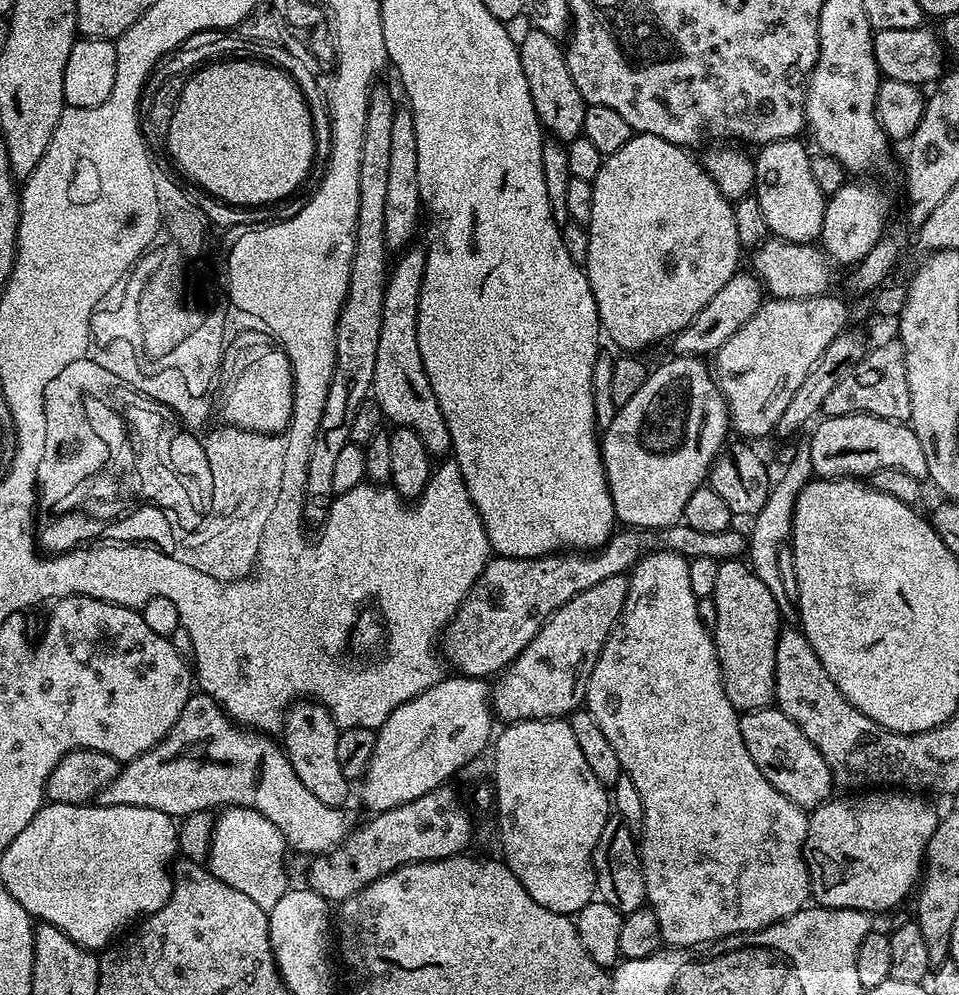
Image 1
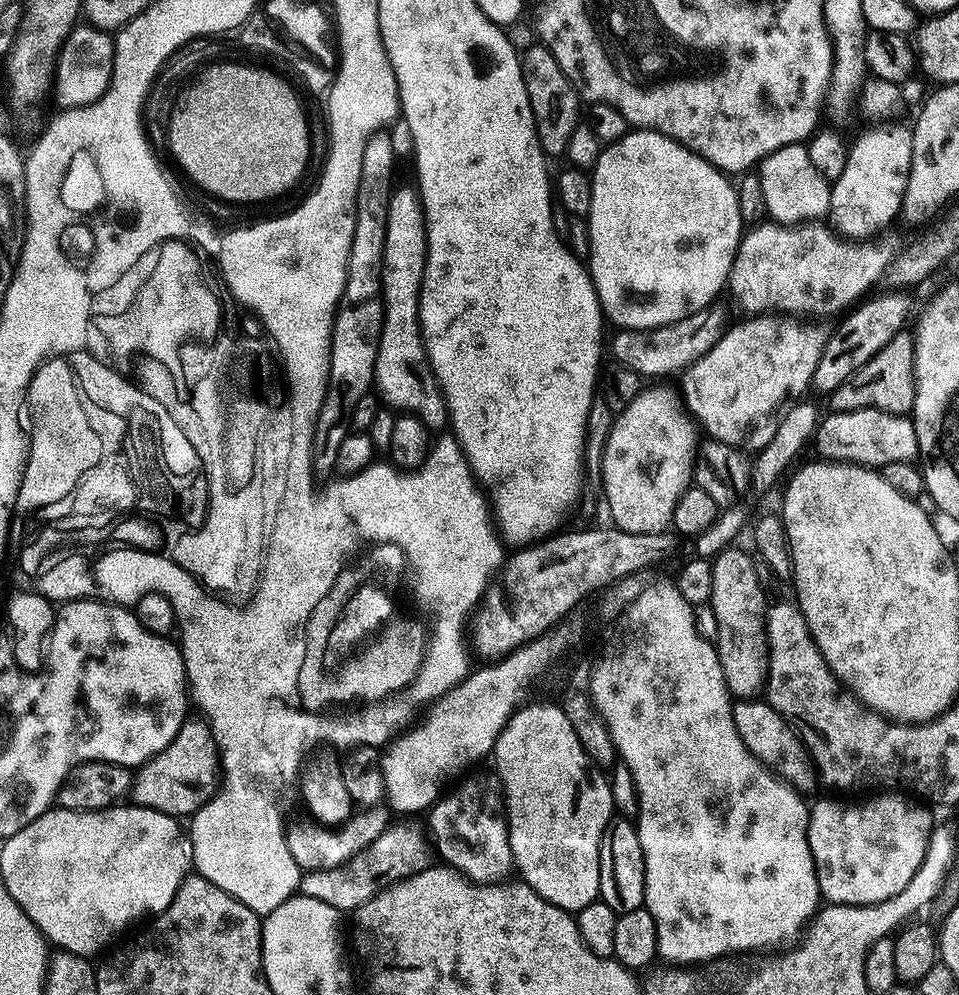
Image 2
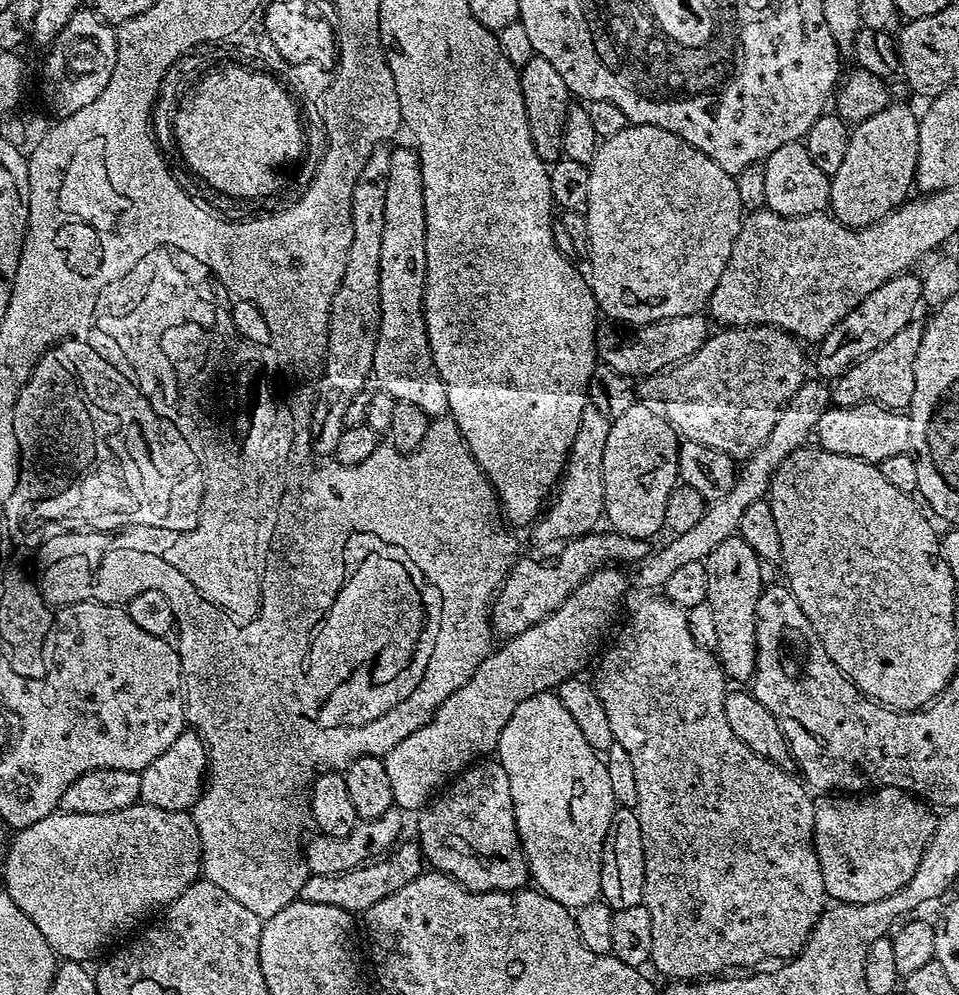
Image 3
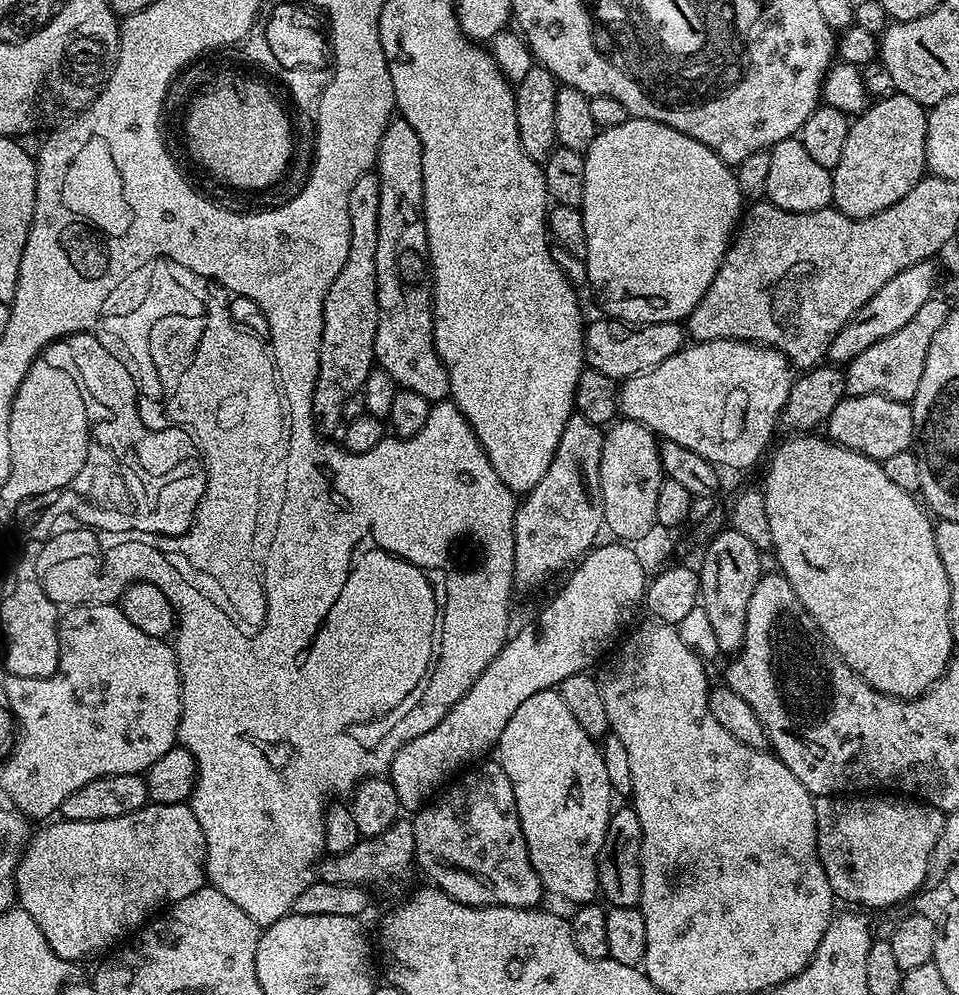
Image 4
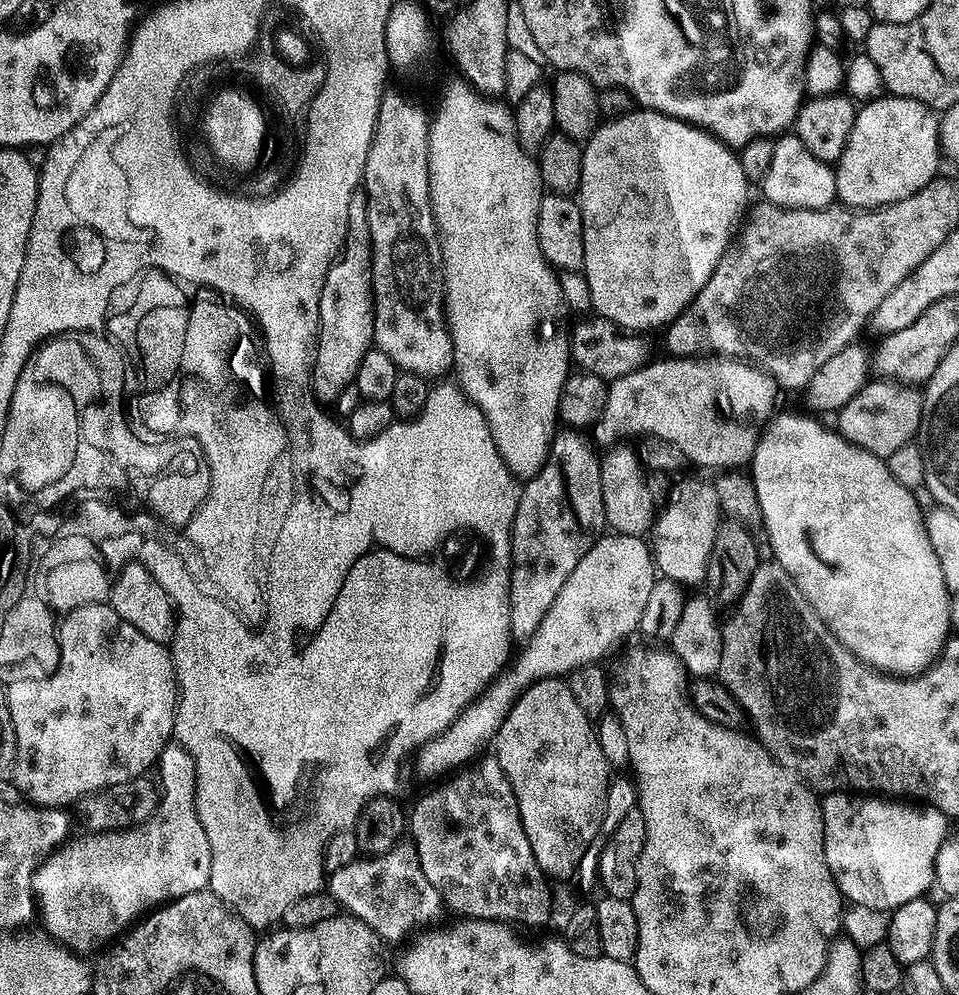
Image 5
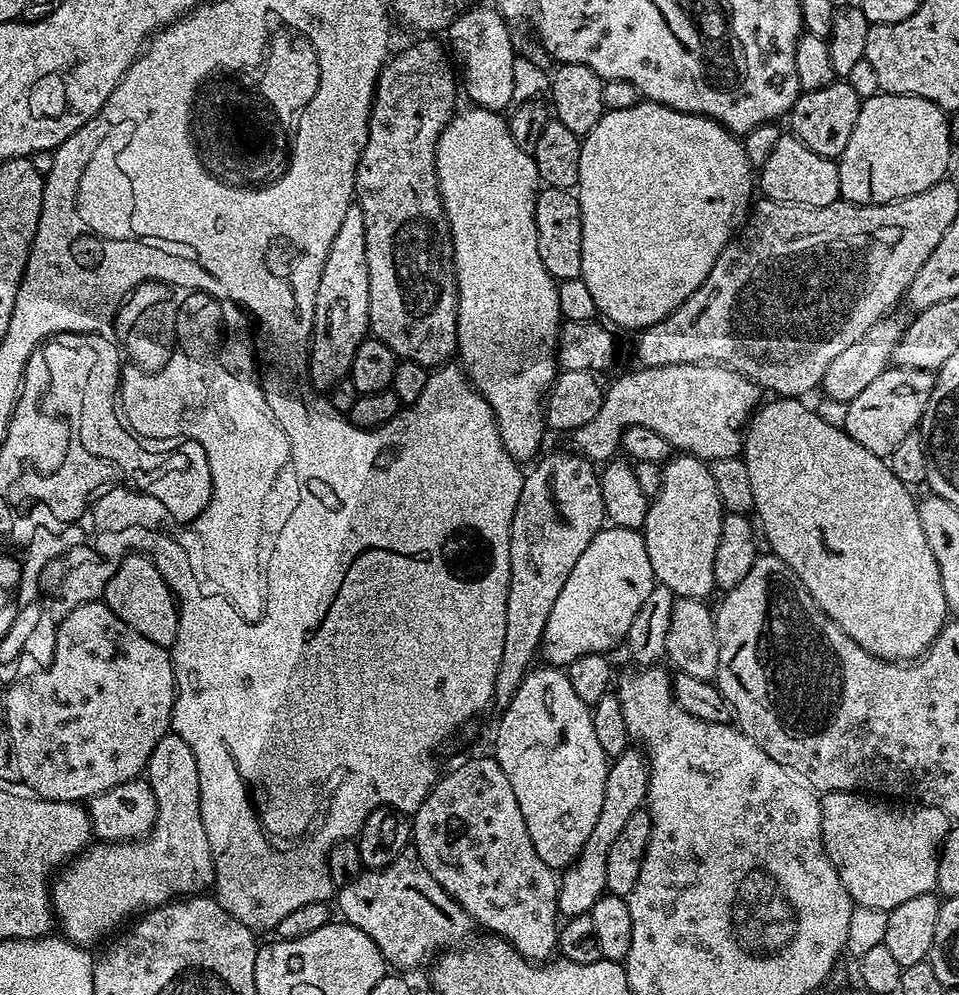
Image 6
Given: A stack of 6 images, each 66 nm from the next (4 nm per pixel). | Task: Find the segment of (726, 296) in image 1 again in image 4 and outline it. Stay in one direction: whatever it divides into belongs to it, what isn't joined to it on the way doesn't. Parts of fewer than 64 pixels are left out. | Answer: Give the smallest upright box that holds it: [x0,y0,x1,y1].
[584,320,686,382]

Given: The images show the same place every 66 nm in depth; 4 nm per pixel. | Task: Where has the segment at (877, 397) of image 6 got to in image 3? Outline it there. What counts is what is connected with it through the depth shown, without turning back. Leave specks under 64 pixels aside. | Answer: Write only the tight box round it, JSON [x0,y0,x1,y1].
[814,404,912,466]

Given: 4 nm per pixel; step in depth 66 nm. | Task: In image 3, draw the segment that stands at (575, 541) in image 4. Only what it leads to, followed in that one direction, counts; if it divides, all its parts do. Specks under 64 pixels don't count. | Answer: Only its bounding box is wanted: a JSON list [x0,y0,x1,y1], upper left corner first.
[534,407,612,545]

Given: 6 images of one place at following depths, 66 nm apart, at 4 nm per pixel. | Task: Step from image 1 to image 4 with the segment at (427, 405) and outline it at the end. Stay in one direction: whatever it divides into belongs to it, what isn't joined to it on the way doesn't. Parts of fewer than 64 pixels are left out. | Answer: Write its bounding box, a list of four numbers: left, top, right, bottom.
[374,118,449,402]

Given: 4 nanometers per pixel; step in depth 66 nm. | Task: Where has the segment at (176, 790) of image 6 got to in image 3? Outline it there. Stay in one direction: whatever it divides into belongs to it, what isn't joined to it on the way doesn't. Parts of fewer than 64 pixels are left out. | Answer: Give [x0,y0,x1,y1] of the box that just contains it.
[3,802,202,962]

